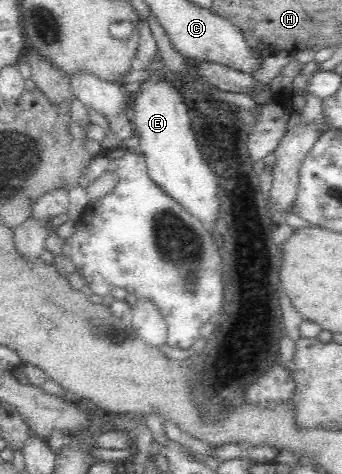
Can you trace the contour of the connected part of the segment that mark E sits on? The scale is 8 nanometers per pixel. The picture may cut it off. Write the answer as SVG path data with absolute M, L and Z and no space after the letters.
M156 50L151 57L151 60L142 67L145 70L146 79L138 84L134 91L134 103L130 104L130 116L133 122L134 135L139 138L141 153L145 157L148 174L154 182L162 186L162 190L168 192L168 195L188 208L198 220L202 220L206 224L206 228L211 231L211 223L218 211L218 199L216 199L216 179L210 173L208 165L202 161L200 151L196 147L196 139L192 135L192 125L190 125L190 115L188 115L187 102L184 99L184 94L180 91L180 87L176 85L177 81L170 79L172 73L168 69L168 65L164 63L162 53Z

